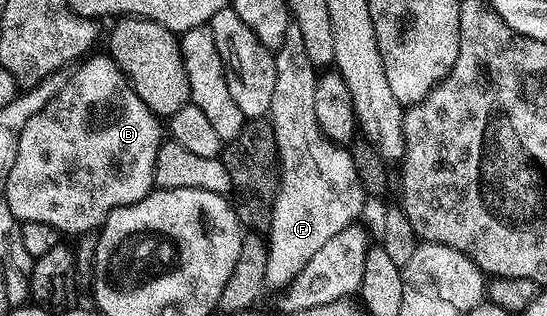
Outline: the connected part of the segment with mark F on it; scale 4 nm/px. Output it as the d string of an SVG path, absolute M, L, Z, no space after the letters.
M295 24L289 25L288 30L284 33L284 41L281 42L279 50L275 51L276 59L276 75L274 76L274 100L270 111L270 121L274 128L274 136L276 137L276 150L280 153L280 189L276 195L276 203L272 209L272 224L270 233L266 238L268 248L268 259L266 260L266 283L269 287L277 286L283 288L288 283L295 280L298 272L302 272L302 268L306 268L306 264L310 260L310 256L314 256L314 252L318 252L318 248L322 248L322 244L326 244L326 240L330 240L330 236L338 236L338 232L342 232L342 228L353 225L357 221L356 218L364 210L364 201L366 195L362 184L358 180L358 172L352 163L352 155L345 147L337 146L336 143L324 137L324 133L318 128L318 116L314 116L314 88L318 77L317 71L311 62L308 61L306 52L302 48L302 36L298 32Z

